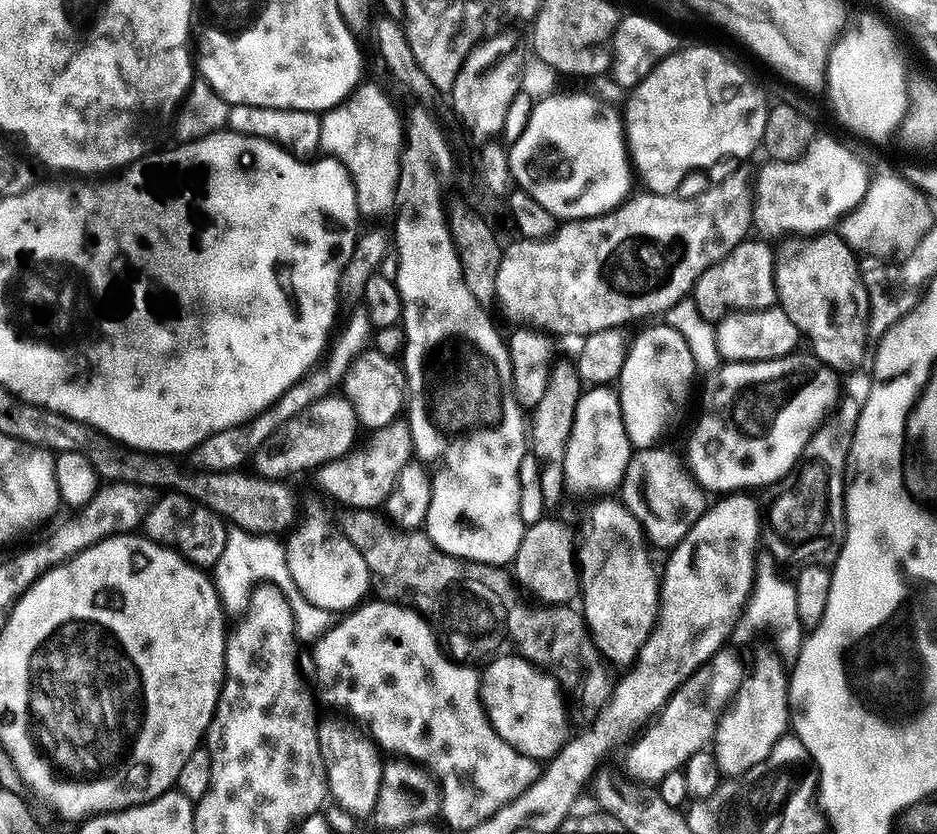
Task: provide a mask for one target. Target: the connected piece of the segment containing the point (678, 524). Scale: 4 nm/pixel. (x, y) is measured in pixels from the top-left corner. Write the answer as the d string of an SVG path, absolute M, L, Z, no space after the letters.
M664 446L637 451L628 464L622 485L622 503L644 530L645 537L665 550L680 543L706 510L705 489L686 467L685 461L667 452Z

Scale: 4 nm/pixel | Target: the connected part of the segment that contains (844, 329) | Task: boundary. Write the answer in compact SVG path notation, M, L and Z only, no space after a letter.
M832 230L817 231L815 234L800 234L795 238L797 240L790 240L794 238L788 238L781 248L777 247L774 252L774 267L776 269L776 298L778 301L778 307L780 307L784 313L794 322L796 329L805 337L808 336L812 339L812 344L815 355L819 357L821 361L832 365L833 367L842 369L852 368L855 364L860 364L864 360L864 347L870 344L868 339L868 291L864 289L864 277L862 275L862 268L856 265L856 259L858 259L857 253L851 248L848 243L844 241L844 237L837 234Z

